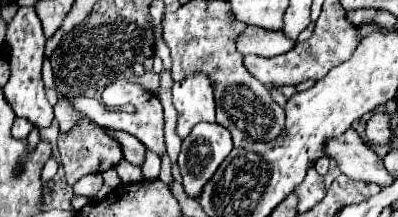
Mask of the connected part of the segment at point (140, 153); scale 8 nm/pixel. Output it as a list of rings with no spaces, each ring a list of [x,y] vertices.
[[[106,129],[106,133],[112,135],[114,139],[118,139],[118,145],[122,147],[122,155],[124,155],[126,161],[130,161],[132,165],[138,165],[138,167],[144,163],[146,147],[142,143],[138,143],[138,139],[134,139],[126,131],[110,131],[110,129]]]

